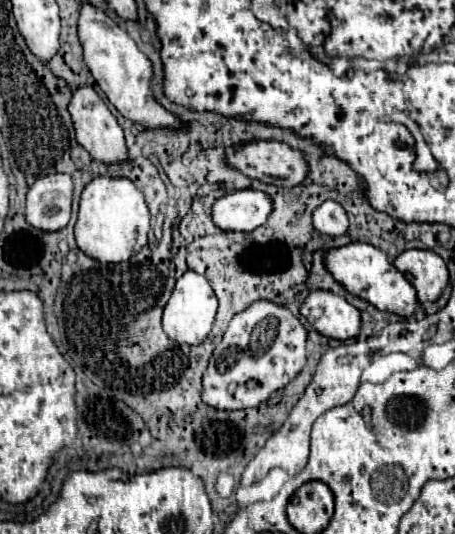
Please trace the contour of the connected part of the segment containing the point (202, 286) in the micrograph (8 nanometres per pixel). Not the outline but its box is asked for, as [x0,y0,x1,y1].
[163,271,217,345]

